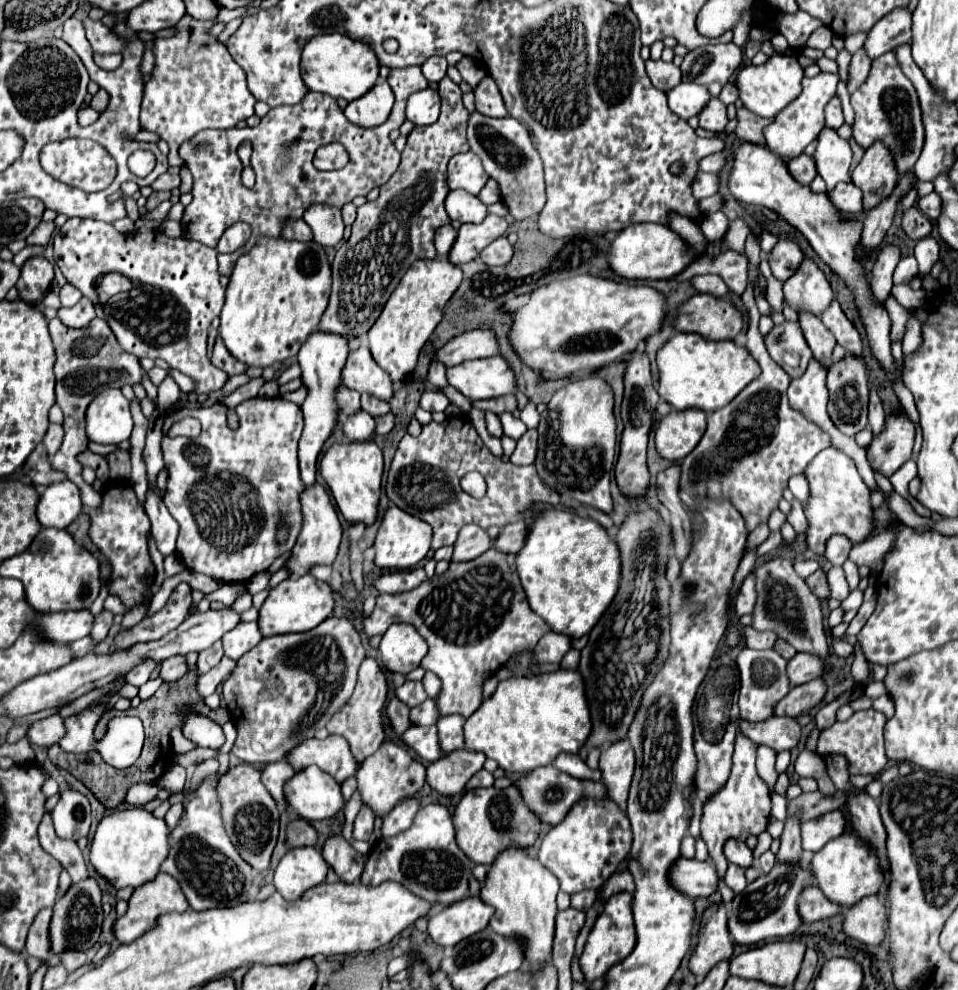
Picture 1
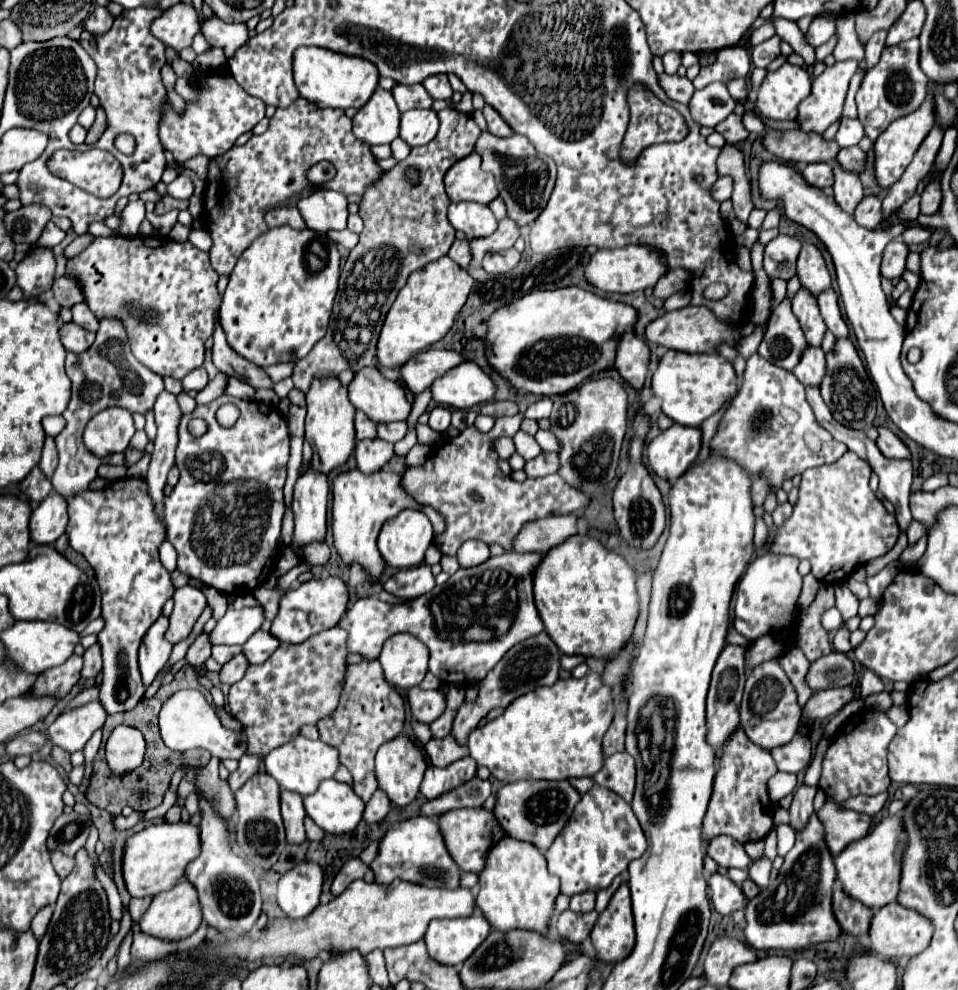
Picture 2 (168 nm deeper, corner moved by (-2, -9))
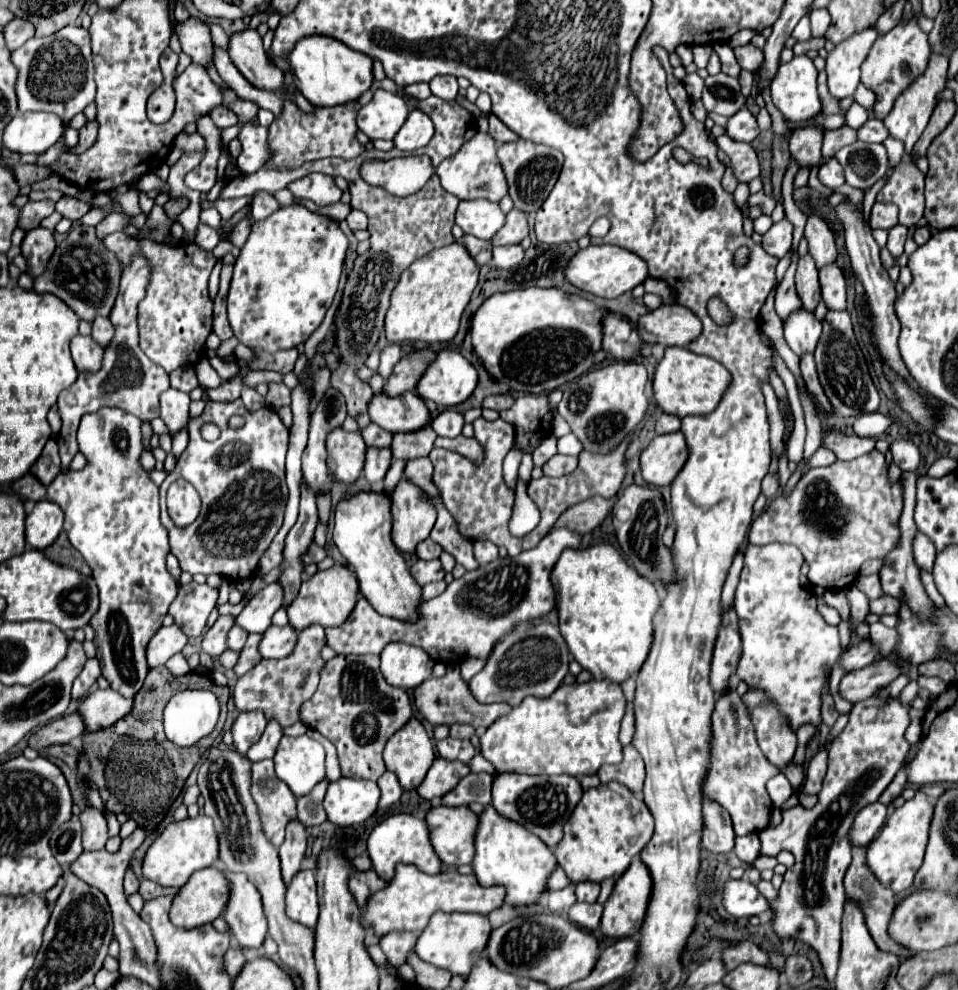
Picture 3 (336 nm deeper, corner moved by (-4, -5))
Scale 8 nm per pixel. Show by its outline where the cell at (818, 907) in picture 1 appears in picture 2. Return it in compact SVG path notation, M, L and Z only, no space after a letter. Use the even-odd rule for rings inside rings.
M833 885L833 915L837 917L837 923L841 925L843 933L849 935L865 935L869 929L869 919L873 911L859 901L847 897L841 891L841 885Z

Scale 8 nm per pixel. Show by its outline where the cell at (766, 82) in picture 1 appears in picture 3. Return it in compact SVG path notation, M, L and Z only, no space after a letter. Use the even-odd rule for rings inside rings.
M807 55L793 57L793 61L783 63L777 71L777 77L771 83L771 99L773 105L785 115L787 121L801 123L815 117L821 111L821 101L817 93L817 69Z

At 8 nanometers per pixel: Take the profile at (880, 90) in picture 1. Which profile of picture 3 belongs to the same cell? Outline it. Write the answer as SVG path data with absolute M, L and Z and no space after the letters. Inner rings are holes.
M901 19L899 25L895 25L889 33L877 37L877 41L873 43L861 67L863 69L861 83L877 95L877 101L875 101L877 119L885 119L885 115L891 111L895 103L895 97L901 95L913 83L913 79L923 73L923 69L927 67L929 55L931 55L931 47L927 41L927 33L921 31L915 19Z

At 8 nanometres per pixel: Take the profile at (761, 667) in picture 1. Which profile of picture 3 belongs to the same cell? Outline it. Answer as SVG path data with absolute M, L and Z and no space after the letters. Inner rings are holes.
M749 689L743 695L747 709L751 711L751 719L757 731L757 741L763 755L779 769L791 763L797 749L797 735L787 729L787 721L775 709L775 703L761 691Z

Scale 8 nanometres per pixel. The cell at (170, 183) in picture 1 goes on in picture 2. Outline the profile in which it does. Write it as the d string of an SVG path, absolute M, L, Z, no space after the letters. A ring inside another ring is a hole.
M179 175L173 183L167 185L167 193L175 199L189 199L193 195L193 183L187 177Z

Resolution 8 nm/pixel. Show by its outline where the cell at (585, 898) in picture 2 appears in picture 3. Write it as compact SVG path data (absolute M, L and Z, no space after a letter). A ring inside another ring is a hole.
M579 881L577 887L577 901L585 901L585 903L595 903L597 895L599 895L599 883L595 881Z

